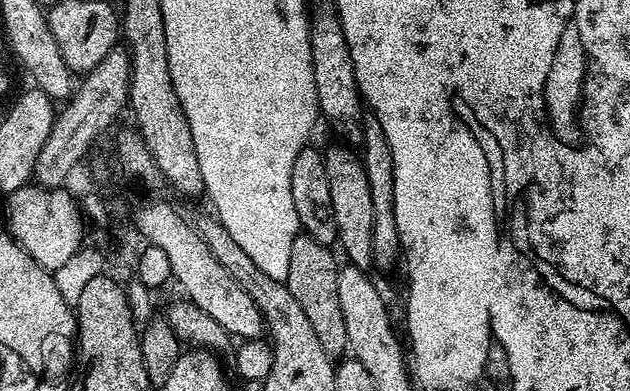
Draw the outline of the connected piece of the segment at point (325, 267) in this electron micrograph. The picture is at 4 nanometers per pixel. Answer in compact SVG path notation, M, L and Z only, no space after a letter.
M300 234L293 241L293 253L289 257L289 273L285 280L289 293L297 297L302 311L321 341L321 349L332 357L339 357L348 350L345 333L345 317L341 317L341 303L337 297L337 277L340 264L335 263L336 252L331 247L313 241L305 234Z

